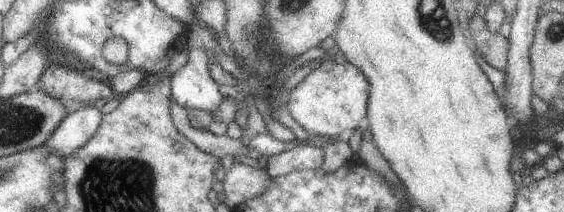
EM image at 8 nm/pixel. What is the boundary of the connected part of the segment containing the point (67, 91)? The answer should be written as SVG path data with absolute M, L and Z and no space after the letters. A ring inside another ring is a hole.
M50 63L39 79L38 86L63 103L77 101L94 105L117 97L107 81L88 78L89 73Z

